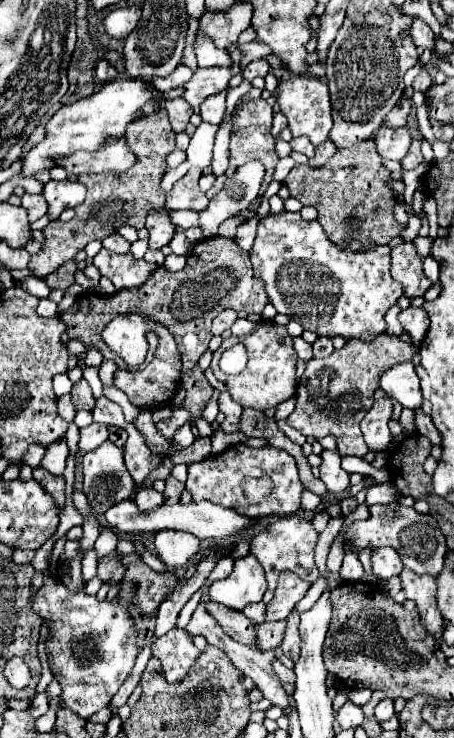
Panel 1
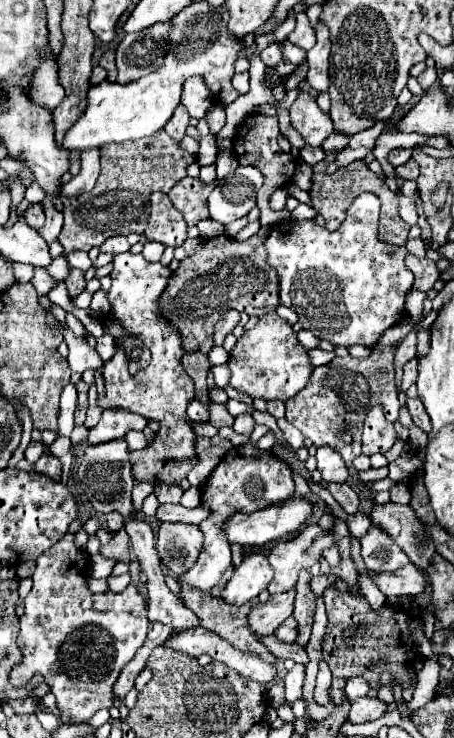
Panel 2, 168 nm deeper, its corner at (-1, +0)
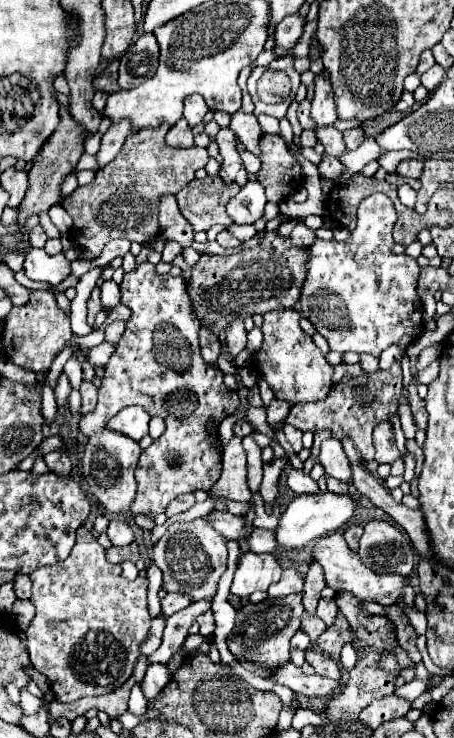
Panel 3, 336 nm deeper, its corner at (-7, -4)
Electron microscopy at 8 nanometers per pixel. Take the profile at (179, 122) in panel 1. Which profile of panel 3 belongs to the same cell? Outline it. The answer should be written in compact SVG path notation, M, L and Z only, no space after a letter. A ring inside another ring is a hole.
M184 118L176 126L170 128L170 132L166 134L166 142L172 148L192 148L194 146L192 130L190 130L190 126L188 126L188 122Z

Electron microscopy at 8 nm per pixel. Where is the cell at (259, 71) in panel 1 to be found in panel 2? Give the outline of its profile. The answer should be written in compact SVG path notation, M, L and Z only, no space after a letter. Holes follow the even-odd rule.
M270 44L266 50L262 50L260 58L262 58L262 62L264 62L266 66L276 66L276 64L282 60L280 44Z

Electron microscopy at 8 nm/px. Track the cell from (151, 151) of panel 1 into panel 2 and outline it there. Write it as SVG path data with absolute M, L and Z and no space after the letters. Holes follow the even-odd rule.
M166 130L154 132L154 136L146 136L142 140L134 142L122 142L122 144L106 144L100 148L102 152L102 172L98 176L98 182L94 190L80 196L80 200L62 200L64 202L64 228L58 236L58 242L64 246L64 258L76 250L90 250L92 246L100 246L104 240L116 234L144 234L150 214L150 196L154 192L170 192L170 188L186 176L186 166L196 160L194 154L186 154L178 148L178 142L166 134Z

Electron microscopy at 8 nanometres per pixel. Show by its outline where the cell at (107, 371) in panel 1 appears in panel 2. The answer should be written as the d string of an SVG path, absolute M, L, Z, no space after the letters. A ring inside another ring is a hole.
M104 334L104 336L98 340L98 344L96 344L96 352L100 354L102 362L104 362L104 360L112 360L112 356L114 356L114 352L116 352L116 348L114 348L114 338L112 338L110 334Z

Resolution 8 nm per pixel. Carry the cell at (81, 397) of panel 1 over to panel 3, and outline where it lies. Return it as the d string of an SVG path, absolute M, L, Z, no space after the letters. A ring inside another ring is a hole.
M82 382L80 384L80 394L82 394L82 414L88 414L96 406L96 386L92 382Z

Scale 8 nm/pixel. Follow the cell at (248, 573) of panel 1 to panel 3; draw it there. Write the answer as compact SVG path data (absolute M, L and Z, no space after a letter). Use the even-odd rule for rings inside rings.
M248 552L240 558L240 566L234 574L230 592L248 598L256 590L266 590L270 584L278 582L282 568L274 554L254 554Z

